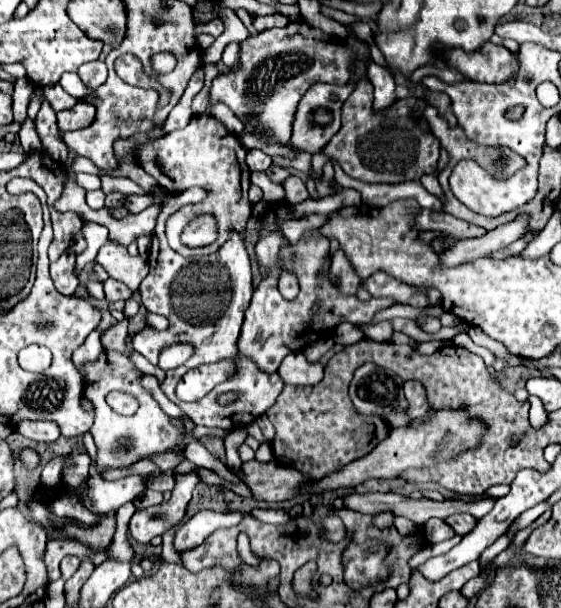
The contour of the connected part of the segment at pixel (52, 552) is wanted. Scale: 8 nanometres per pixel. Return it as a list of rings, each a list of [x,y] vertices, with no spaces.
[[[52,539],[48,541],[48,547],[46,547],[46,569],[48,569],[48,581],[56,581],[58,579],[58,565],[60,561],[66,557],[66,555],[76,555],[78,559],[86,559],[88,555],[88,547],[76,543],[76,541],[70,541],[70,539]]]

